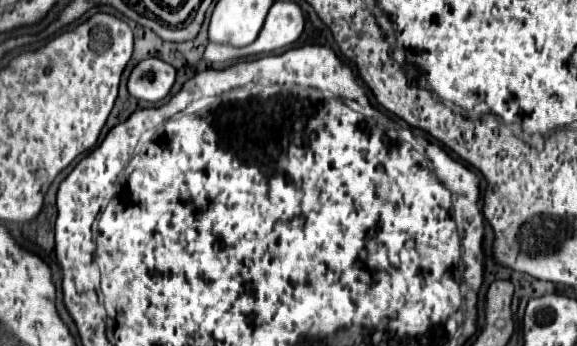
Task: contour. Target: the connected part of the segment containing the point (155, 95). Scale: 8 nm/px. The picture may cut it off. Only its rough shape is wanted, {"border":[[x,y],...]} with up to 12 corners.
{"border":[[159,58],[139,62],[127,82],[131,96],[163,100],[175,68]]}

